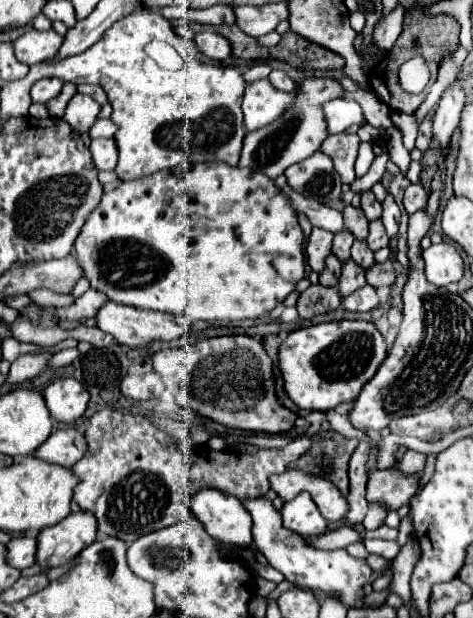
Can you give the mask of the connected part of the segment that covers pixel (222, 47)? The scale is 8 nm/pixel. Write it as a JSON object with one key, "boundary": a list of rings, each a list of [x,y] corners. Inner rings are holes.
{"boundary":[[[201,31],[195,35],[195,43],[199,47],[199,51],[203,55],[207,55],[209,59],[217,59],[217,61],[225,61],[227,57],[231,57],[231,43],[229,39],[225,39],[223,35],[215,33],[215,31]]]}

